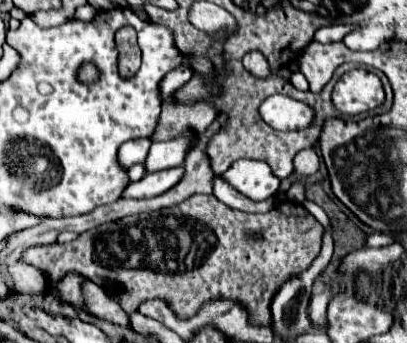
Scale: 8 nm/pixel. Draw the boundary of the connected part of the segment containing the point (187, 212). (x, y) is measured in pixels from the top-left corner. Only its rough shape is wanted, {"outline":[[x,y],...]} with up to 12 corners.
{"outline":[[215,196],[125,216],[23,260],[71,270],[127,314],[205,300],[269,322],[271,296],[311,266],[323,226]]}

